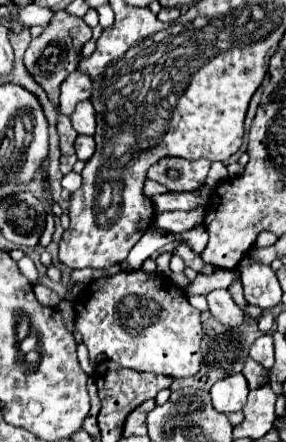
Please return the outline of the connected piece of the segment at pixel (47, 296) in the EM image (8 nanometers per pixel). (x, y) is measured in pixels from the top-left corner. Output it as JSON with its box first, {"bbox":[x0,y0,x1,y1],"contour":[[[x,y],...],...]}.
{"bbox":[34,285,60,307],"contour":[[[36,285],[34,287],[34,293],[36,293],[36,299],[42,303],[42,305],[46,305],[46,307],[56,307],[58,303],[60,303],[60,297],[54,293],[54,291],[50,291],[48,287],[44,287],[44,285]]]}

